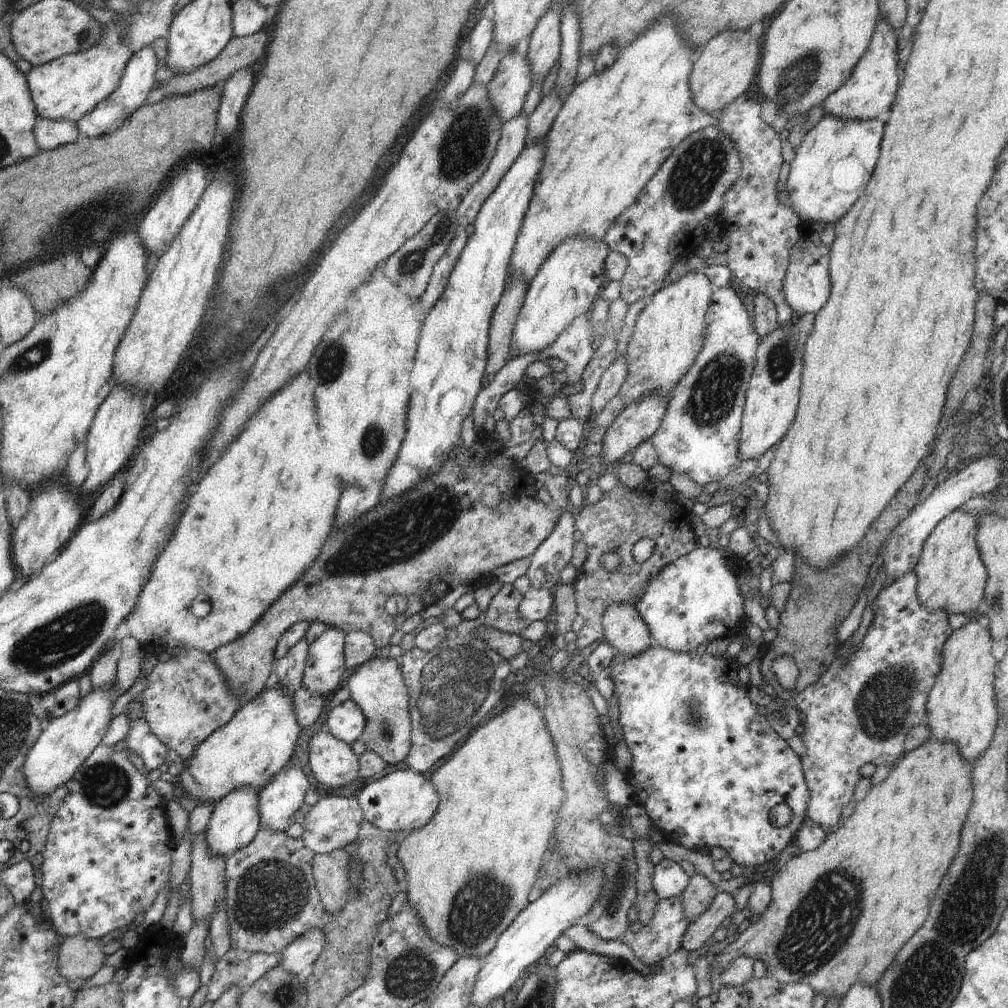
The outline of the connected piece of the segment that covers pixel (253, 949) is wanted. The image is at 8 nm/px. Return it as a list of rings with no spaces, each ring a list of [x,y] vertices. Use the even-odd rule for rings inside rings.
[[[260,829],[248,846],[237,850],[225,860],[227,892],[225,906],[229,922],[231,948],[247,953],[271,955],[283,951],[299,936],[316,927],[323,927],[328,914],[322,906],[311,869],[314,854],[303,840],[290,838],[285,832]]]

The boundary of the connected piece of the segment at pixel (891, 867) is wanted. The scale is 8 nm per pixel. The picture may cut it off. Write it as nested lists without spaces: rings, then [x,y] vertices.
[[[931,737],[922,748],[918,748],[914,752],[906,754],[904,758],[900,758],[898,764],[894,766],[894,770],[889,772],[888,780],[872,787],[864,799],[857,801],[853,814],[840,823],[838,830],[830,831],[825,836],[824,842],[816,850],[801,852],[783,865],[782,870],[770,874],[771,901],[766,912],[754,917],[752,924],[716,956],[711,968],[710,979],[714,992],[719,992],[723,987],[719,977],[721,970],[740,955],[748,955],[753,959],[762,960],[766,965],[767,972],[771,973],[781,983],[810,985],[815,994],[824,994],[826,1000],[834,998],[834,996],[843,997],[856,982],[868,983],[871,987],[874,987],[880,980],[880,976],[884,974],[884,970],[894,962],[900,948],[926,922],[932,898],[934,898],[946,870],[950,868],[950,864],[952,864],[952,860],[954,860],[954,856],[958,852],[960,830],[962,830],[962,824],[964,824],[964,820],[968,816],[968,808],[972,804],[972,774],[970,772],[972,772],[972,766],[968,762],[964,762],[955,744],[936,742],[936,739]]]

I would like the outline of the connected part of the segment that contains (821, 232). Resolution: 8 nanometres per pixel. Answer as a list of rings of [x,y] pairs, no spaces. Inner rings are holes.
[[[817,222],[801,225],[800,238],[790,250],[788,268],[783,280],[786,302],[796,312],[796,316],[802,316],[807,312],[816,313],[826,304],[830,296],[828,258],[832,244],[834,244],[833,225]]]

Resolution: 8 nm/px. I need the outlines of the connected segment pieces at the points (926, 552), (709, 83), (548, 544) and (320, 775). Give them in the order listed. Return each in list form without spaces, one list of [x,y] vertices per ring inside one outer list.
[[[954,511],[936,525],[924,542],[914,573],[917,578],[918,602],[928,610],[965,614],[971,618],[977,614],[976,609],[984,596],[988,580],[975,539],[978,519],[978,514]]]
[[[749,30],[722,31],[700,48],[689,76],[689,87],[696,106],[712,114],[746,94],[746,90],[757,76],[757,68],[761,61],[761,42],[760,38],[752,38]]]
[[[563,511],[554,530],[529,557],[528,580],[535,589],[553,591],[560,583],[560,572],[572,558],[575,520],[573,511]]]
[[[330,731],[314,734],[308,754],[312,774],[328,790],[350,784],[359,776],[359,756]]]

